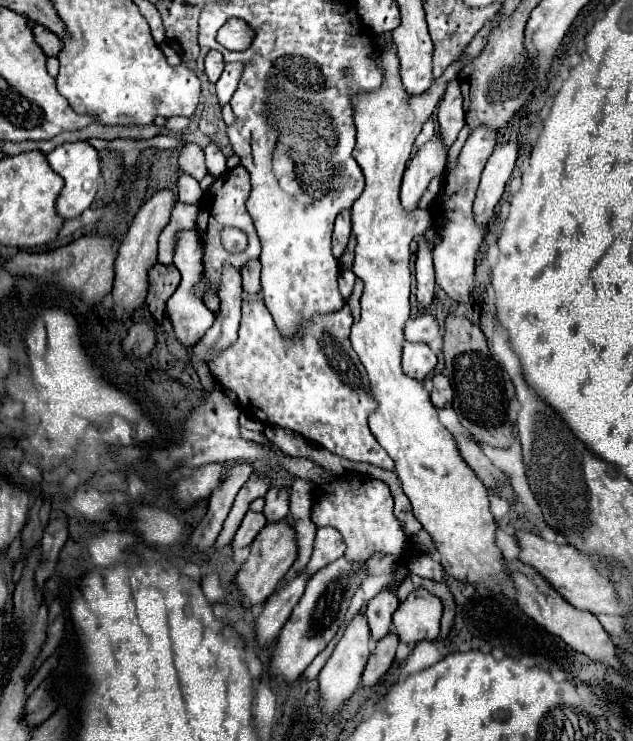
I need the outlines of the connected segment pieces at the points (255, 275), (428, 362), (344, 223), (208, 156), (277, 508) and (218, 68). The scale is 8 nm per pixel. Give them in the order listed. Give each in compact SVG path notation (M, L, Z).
M250 260L242 268L242 288L246 292L258 292L260 290L260 262Z
M406 342L402 352L402 368L408 376L424 380L436 366L436 354L424 342Z
M342 210L336 216L334 234L332 234L332 252L336 258L340 258L340 254L344 252L348 238L350 238L350 210Z
M210 143L205 149L205 162L208 172L215 178L222 176L227 169L227 159L219 150L218 146Z
M276 486L270 488L264 498L266 498L264 516L266 516L270 522L276 522L276 520L282 520L282 518L288 516L290 494L288 494L288 488L286 488L286 486L282 486L282 488L276 488Z
M210 50L210 52L206 54L206 58L204 58L204 72L206 72L208 80L214 84L214 82L220 78L222 70L224 70L222 54L220 54L220 52L216 52L216 50Z

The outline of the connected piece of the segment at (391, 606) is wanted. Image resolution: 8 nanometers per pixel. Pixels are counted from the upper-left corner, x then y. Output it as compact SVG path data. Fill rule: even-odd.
M386 586L382 592L378 592L366 608L366 618L372 630L374 640L380 640L382 636L386 636L390 632L390 624L392 624L392 614L398 608L398 596L396 596L396 588L394 586Z

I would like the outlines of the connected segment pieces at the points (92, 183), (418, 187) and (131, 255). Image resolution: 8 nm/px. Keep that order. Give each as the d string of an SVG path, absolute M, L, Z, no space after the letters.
M68 142L58 148L54 148L50 154L46 154L52 170L64 178L64 190L58 196L56 210L64 220L70 220L74 216L80 216L90 204L94 202L96 190L98 190L98 176L100 176L100 158L98 152L88 142Z
M434 136L430 142L426 142L426 146L422 146L422 150L416 152L404 172L400 202L406 212L418 210L418 202L426 192L430 180L436 174L442 174L444 166L446 154L442 154L442 142L438 142L438 136Z
M160 190L156 192L142 208L140 212L136 214L130 230L128 230L128 236L126 240L122 242L120 246L120 252L118 252L118 258L116 258L116 278L114 278L114 302L118 304L124 304L126 310L134 310L138 308L144 298L146 298L146 292L148 292L148 268L156 262L156 254L158 254L158 236L162 232L162 228L168 224L170 220L170 212L176 204L176 198L170 190Z

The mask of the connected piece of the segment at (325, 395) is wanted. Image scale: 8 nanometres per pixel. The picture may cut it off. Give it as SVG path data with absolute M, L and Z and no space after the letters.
M242 302L242 324L238 330L238 340L230 344L226 350L220 350L214 358L208 360L208 366L214 378L220 382L222 388L232 390L237 396L239 404L246 408L246 414L258 418L266 426L280 426L292 430L306 440L312 440L326 450L344 456L352 462L366 462L384 470L394 470L392 458L382 450L378 440L368 428L368 416L378 408L378 402L370 396L370 382L368 374L354 354L350 344L350 326L352 326L352 312L348 306L326 312L314 314L306 326L302 326L302 334L284 338L282 332L276 328L270 312L266 310L264 302Z

